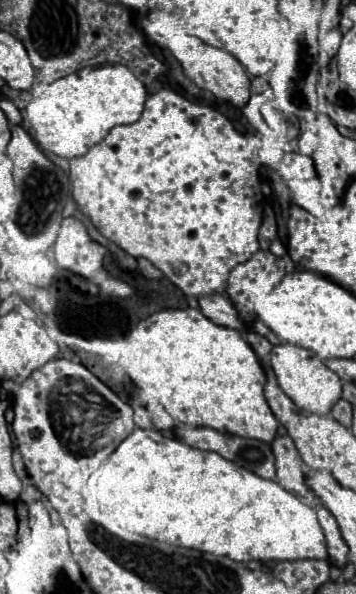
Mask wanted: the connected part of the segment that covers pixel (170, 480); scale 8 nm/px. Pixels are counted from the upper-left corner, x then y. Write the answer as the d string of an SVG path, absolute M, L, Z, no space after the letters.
M135 427L135 431L109 455L109 459L101 467L93 469L83 487L83 499L85 515L97 523L113 523L123 531L177 547L229 557L242 564L247 564L251 559L280 562L327 557L325 535L315 515L315 501L319 501L323 507L325 503L315 497L311 489L305 501L299 501L299 497L285 491L279 483L257 477L255 473L229 463L219 453L189 447L157 429Z

